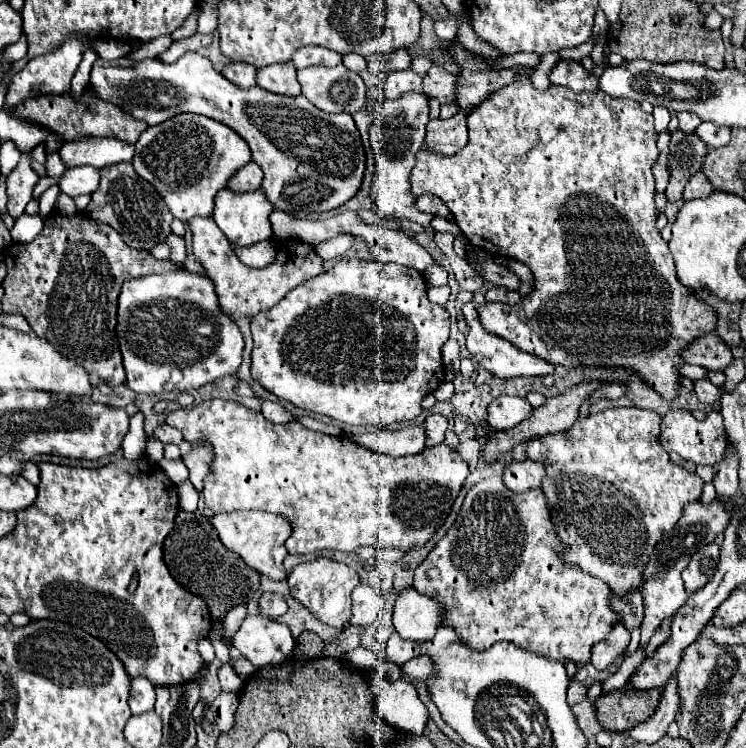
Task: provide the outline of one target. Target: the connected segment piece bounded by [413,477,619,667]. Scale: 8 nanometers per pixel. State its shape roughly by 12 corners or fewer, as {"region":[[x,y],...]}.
{"region":[[469,489],[413,587],[461,643],[589,663],[619,623],[545,493]]}

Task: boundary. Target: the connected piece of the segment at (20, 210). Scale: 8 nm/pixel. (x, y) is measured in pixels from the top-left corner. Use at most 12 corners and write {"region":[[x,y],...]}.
{"region":[[31,151],[7,177],[7,215],[19,219],[39,175]]}

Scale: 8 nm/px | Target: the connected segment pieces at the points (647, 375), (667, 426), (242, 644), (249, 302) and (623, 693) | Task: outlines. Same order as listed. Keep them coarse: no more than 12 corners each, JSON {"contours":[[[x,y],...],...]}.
{"contours":[[[527,75],[411,193],[531,269],[479,321],[665,401],[717,313],[681,285],[637,101]],[[685,409],[661,421],[659,445],[695,465],[721,463],[721,413],[697,421]],[[247,615],[231,639],[255,669],[293,657],[285,623]],[[191,219],[193,253],[223,315],[239,321],[321,275],[313,245],[287,241],[245,267],[213,219]],[[661,689],[601,693],[605,731],[631,731],[655,711]]]}

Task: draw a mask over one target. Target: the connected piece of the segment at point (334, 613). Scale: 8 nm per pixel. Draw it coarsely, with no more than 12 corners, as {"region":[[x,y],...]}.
{"region":[[329,557],[297,565],[291,593],[345,631],[357,571]]}

